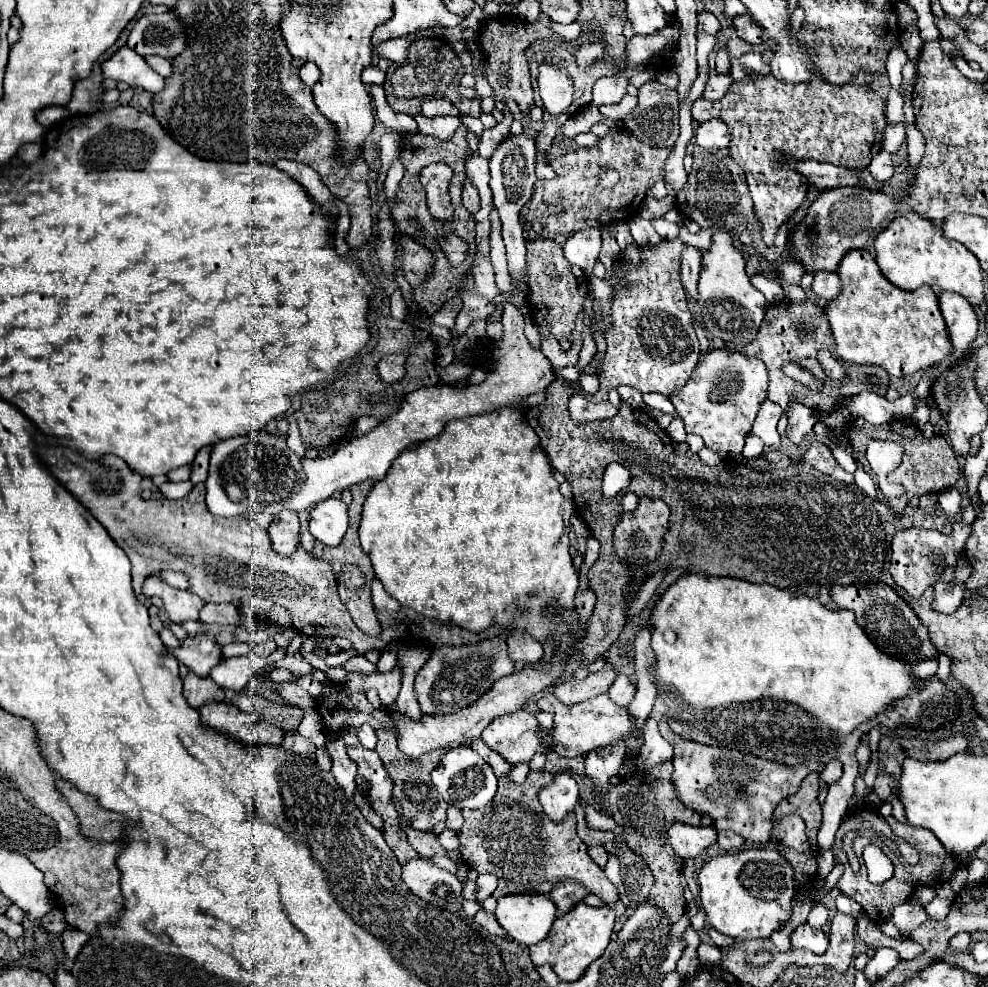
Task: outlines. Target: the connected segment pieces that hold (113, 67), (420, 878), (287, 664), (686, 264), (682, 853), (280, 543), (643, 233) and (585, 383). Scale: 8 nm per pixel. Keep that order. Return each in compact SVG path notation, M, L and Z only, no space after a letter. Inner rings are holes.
M123 45L113 57L109 57L103 65L103 77L125 81L129 87L143 87L149 93L157 93L165 87L165 81L159 73L155 73L141 55Z
M413 859L403 865L403 879L405 885L437 907L445 907L447 911L461 911L463 895L461 895L461 881L457 875L439 869L429 859Z
M285 657L285 659L277 661L273 667L285 667L285 669L289 669L289 671L295 673L295 675L313 673L313 667L311 667L305 659L301 659L301 657Z
M687 245L681 255L681 283L691 297L691 303L697 299L697 279L701 271L701 253L697 247Z
M673 823L663 841L669 843L681 859L695 859L705 847L717 841L717 831L715 827L693 827L685 823Z
M281 511L269 525L273 549L281 555L291 555L299 545L299 519L293 511Z
M639 215L629 223L629 227L631 227L633 239L635 239L639 245L643 245L643 247L655 247L655 245L659 245L659 243L663 241L663 239L657 235L657 231L653 229L651 221L647 221L647 219L639 217Z
M583 373L579 377L579 383L581 383L581 387L583 387L585 393L589 393L589 395L597 393L597 376Z

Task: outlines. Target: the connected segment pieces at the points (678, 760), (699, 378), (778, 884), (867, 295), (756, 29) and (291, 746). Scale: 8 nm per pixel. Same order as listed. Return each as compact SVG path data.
M659 723L661 735L673 747L673 775L671 781L677 787L679 801L699 815L709 815L717 829L731 829L753 843L781 841L783 845L811 853L811 843L805 835L805 823L801 817L775 819L773 811L781 799L799 791L803 777L810 773L805 764L787 767L777 761L753 757L749 753L733 751L727 747L709 747L695 741L687 741L673 733L667 723Z
M711 349L695 367L691 379L671 393L669 399L675 405L675 415L683 419L685 431L699 435L705 441L705 447L741 455L759 405L767 399L765 363L737 351Z
M749 849L739 853L717 855L699 869L697 879L701 887L701 903L707 911L707 921L723 935L737 939L765 939L771 937L773 931L779 931L791 917L791 901L795 895L793 869L785 861L785 857L775 849Z
M855 249L849 251L839 269L837 269L841 281L843 281L843 291L839 293L837 299L833 299L827 305L827 315L829 323L837 341L837 357L847 363L857 363L857 365L879 365L887 369L891 377L905 377L917 371L925 371L933 365L939 365L943 359L949 357L951 353L951 339L947 325L943 321L937 295L931 291L931 287L919 287L917 291L901 291L899 287L893 287L881 271L877 271L877 261L875 257L865 251L865 249Z
M749 13L733 17L733 27L735 27L737 35L739 35L743 41L751 43L751 45L759 45L759 43L763 43L763 39L765 39L765 37L763 37L763 29L759 27L759 23L757 23Z
M295 731L295 733L285 735L285 739L283 739L281 747L285 747L287 751L293 751L293 753L313 753L313 751L317 749L309 739L301 737L297 731Z

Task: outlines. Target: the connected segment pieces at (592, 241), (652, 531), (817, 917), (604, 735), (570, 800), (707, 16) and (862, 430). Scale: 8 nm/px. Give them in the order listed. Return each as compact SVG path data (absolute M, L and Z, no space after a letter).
M599 229L577 231L565 241L565 257L571 265L579 267L587 277L593 273L593 265L601 251L601 235Z
M641 499L637 511L623 513L619 525L615 527L613 545L617 555L621 555L621 559L625 559L627 563L647 565L649 561L657 559L657 555L661 553L661 543L663 543L663 535L667 527L669 527L669 507L665 507L665 503L661 501Z
M817 903L817 905L813 905L813 909L811 909L809 917L807 917L807 923L811 927L823 927L827 923L827 917L829 917L827 909L821 903Z
M545 693L535 701L535 707L537 711L547 711L553 715L553 729L551 729L553 751L563 757L575 758L587 755L595 747L617 743L635 733L627 709L617 707L607 693L575 705L563 705L553 693Z
M555 773L553 781L539 791L539 803L549 819L565 819L565 815L579 803L577 781L569 773Z
M707 11L699 13L699 31L707 33L707 35L715 35L719 29L721 29L721 25L713 13L707 13Z
M861 417L853 419L849 423L849 443L867 473L871 473L871 467L865 459L869 439L891 439L895 443L901 443L903 459L901 459L901 465L889 476L889 481L903 485L909 498L912 498L913 495L919 497L925 493L939 493L947 487L953 487L959 479L957 457L955 457L951 445L941 435L933 435L931 439L927 439L927 437L923 437L923 433L919 433L917 425L909 425L909 423L901 423L901 421L891 421L887 425L869 425Z

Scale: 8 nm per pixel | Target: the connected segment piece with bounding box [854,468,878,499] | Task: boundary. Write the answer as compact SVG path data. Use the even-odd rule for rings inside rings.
M857 469L854 473L855 484L872 499L878 499L878 487L871 477L863 470Z

